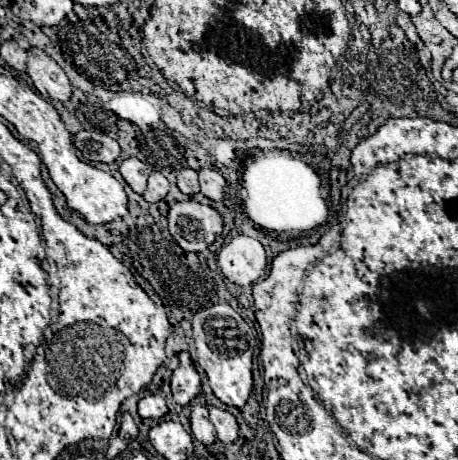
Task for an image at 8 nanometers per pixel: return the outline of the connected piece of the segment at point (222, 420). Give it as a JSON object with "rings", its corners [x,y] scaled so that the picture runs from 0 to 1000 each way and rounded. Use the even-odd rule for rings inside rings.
{"rings":[[[454,883],[454,896],[459,896],[459,917],[472,930],[476,957],[489,965],[507,965],[520,952],[515,909],[498,891],[480,891],[472,883]]]}

